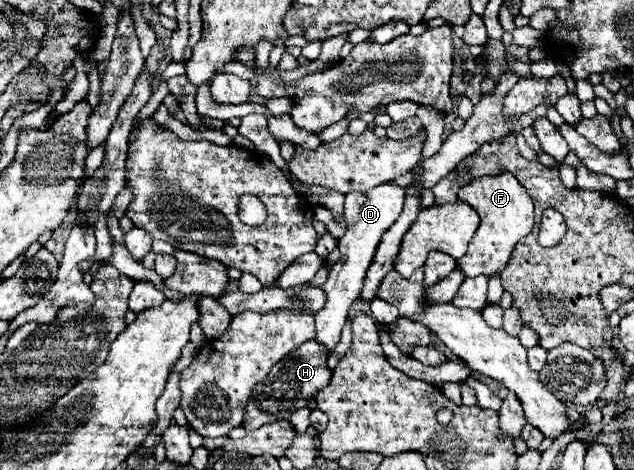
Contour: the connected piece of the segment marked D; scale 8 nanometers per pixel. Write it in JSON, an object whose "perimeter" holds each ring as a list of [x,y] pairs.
{"perimeter":[[[393,181],[383,183],[367,193],[347,193],[345,195],[345,221],[347,221],[347,231],[345,235],[339,239],[339,251],[341,257],[339,261],[333,265],[323,289],[327,293],[327,303],[325,307],[315,315],[315,323],[317,323],[317,341],[327,345],[327,349],[331,351],[341,337],[341,329],[345,319],[349,317],[349,305],[359,297],[361,289],[363,289],[363,281],[367,275],[367,269],[373,261],[375,249],[383,237],[383,233],[397,221],[401,209],[403,209],[403,187],[395,185]]]}

